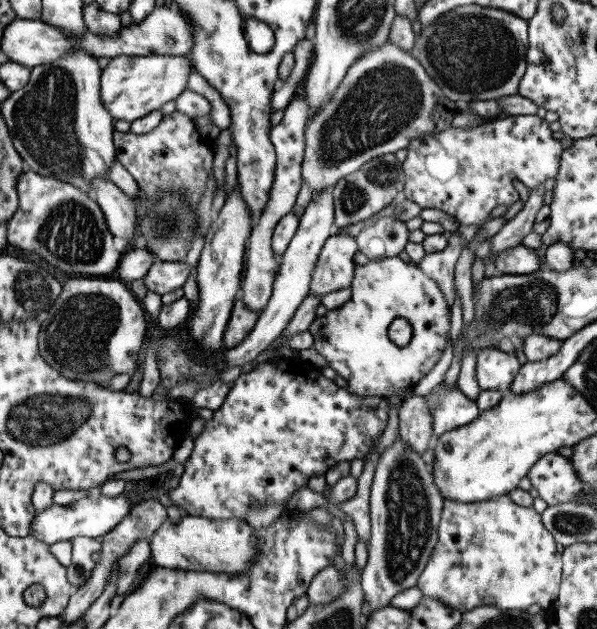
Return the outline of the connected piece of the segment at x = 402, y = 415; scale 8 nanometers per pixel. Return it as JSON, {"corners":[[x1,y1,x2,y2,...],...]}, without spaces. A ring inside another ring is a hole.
{"corners":[[411,394,395,410,398,437,421,455,433,443,432,416,428,414,426,396]]}

